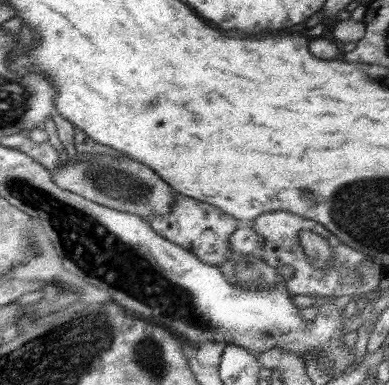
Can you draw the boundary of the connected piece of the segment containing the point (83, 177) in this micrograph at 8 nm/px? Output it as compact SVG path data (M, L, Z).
M77 152L72 163L59 165L51 170L53 182L62 190L79 194L85 200L135 214L146 220L150 216L169 216L171 204L175 204L175 190L148 166L133 160L129 156L107 156L106 154L84 154Z

